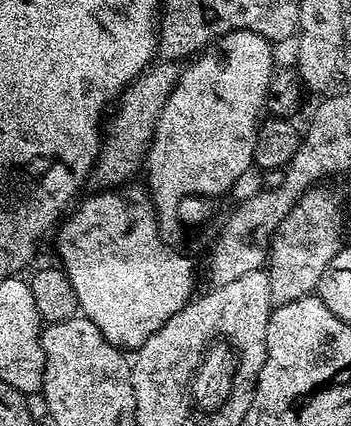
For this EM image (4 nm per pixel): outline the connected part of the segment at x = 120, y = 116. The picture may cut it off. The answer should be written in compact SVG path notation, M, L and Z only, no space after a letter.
M155 60L146 70L139 73L129 85L123 89L113 106L113 113L105 126L105 141L102 143L98 159L93 167L94 177L99 177L99 186L114 188L122 186L135 173L140 173L144 165L147 151L151 149L151 140L155 136L155 125L159 122L159 113L163 110L165 100L173 92L177 84L181 66L175 60Z

